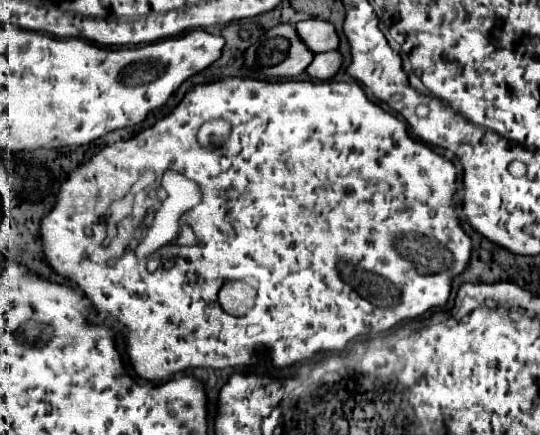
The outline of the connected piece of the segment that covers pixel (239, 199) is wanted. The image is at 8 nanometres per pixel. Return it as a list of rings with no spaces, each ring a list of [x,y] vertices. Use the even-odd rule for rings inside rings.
[[[223,77],[223,79],[219,79],[219,81],[213,81],[213,83],[205,83],[205,85],[195,85],[195,87],[193,87],[193,91],[189,91],[189,93],[185,93],[185,97],[183,97],[183,101],[181,101],[181,103],[179,103],[179,105],[177,105],[177,107],[175,107],[175,109],[173,109],[173,111],[171,111],[171,113],[169,113],[169,115],[167,115],[167,116],[165,116],[165,117],[163,117],[163,118],[162,118],[162,119],[160,119],[160,120],[158,120],[158,121],[157,121],[157,122],[156,122],[156,123],[155,123],[155,124],[154,124],[154,125],[152,125],[152,126],[150,126],[150,127],[148,127],[148,128],[146,128],[146,129],[144,129],[144,130],[143,130],[143,131],[142,131],[142,132],[140,132],[140,133],[139,133],[139,134],[138,134],[138,135],[135,135],[135,137],[133,137],[133,139],[127,139],[127,140],[125,140],[125,141],[124,141],[124,140],[122,140],[122,141],[119,141],[119,143],[113,143],[113,145],[109,145],[109,147],[105,147],[105,148],[104,148],[104,149],[103,149],[103,151],[100,151],[100,152],[99,152],[99,153],[97,153],[97,155],[95,155],[95,157],[91,157],[91,159],[89,159],[89,161],[85,161],[85,163],[83,163],[83,165],[79,165],[79,167],[77,167],[77,169],[75,169],[75,171],[71,171],[71,175],[69,175],[69,177],[67,177],[67,181],[65,181],[65,183],[63,183],[63,184],[62,184],[62,186],[61,186],[61,189],[60,189],[60,191],[59,191],[59,195],[57,195],[57,197],[55,197],[55,201],[57,201],[57,203],[55,203],[55,205],[53,205],[53,211],[51,211],[51,213],[49,213],[49,215],[47,215],[47,217],[43,217],[43,219],[41,219],[41,239],[43,239],[43,257],[45,257],[45,261],[47,261],[47,263],[49,263],[49,267],[51,267],[51,269],[53,269],[53,271],[55,271],[55,273],[57,273],[57,275],[61,275],[61,277],[65,277],[65,279],[69,279],[69,281],[71,281],[71,283],[73,283],[73,285],[77,285],[77,287],[79,287],[79,289],[81,289],[81,291],[83,291],[83,293],[85,293],[85,297],[87,297],[87,301],[89,301],[89,303],[91,303],[91,307],[93,307],[93,309],[95,309],[95,311],[97,311],[97,313],[99,313],[99,315],[105,315],[105,317],[107,317],[107,319],[115,319],[115,321],[117,321],[117,323],[121,323],[121,327],[123,327],[123,329],[125,329],[125,341],[127,341],[127,345],[125,345],[125,353],[127,353],[127,357],[129,357],[129,363],[131,363],[131,367],[133,367],[133,371],[135,371],[135,375],[137,375],[137,377],[141,377],[141,379],[145,379],[145,381],[149,381],[149,383],[153,383],[153,381],[167,381],[167,379],[169,379],[169,377],[171,377],[171,375],[177,375],[177,373],[181,373],[181,371],[185,371],[185,369],[193,369],[193,367],[195,367],[195,369],[199,369],[199,367],[201,367],[201,369],[227,369],[227,367],[251,367],[251,365],[267,365],[267,367],[269,367],[269,365],[271,365],[271,369],[279,369],[279,371],[281,371],[281,369],[285,369],[285,367],[291,367],[291,365],[295,365],[295,363],[299,363],[299,361],[307,361],[307,359],[311,359],[311,357],[315,357],[315,355],[317,355],[317,353],[339,353],[339,351],[343,351],[343,349],[345,349],[345,347],[347,347],[347,343],[349,343],[349,341],[351,341],[351,339],[355,339],[355,337],[357,337],[357,335],[369,335],[369,333],[383,333],[383,331],[389,331],[389,329],[391,329],[391,327],[395,327],[395,325],[397,325],[397,323],[401,323],[401,321],[407,321],[407,319],[415,319],[415,317],[419,317],[419,315],[423,315],[423,313],[425,313],[425,311],[429,311],[429,309],[433,309],[433,307],[445,307],[445,305],[447,305],[447,301],[449,301],[449,293],[451,293],[451,283],[453,283],[453,277],[459,277],[459,275],[461,275],[461,273],[463,273],[463,271],[465,271],[465,269],[467,269],[467,267],[469,267],[469,261],[471,261],[471,253],[473,253],[473,245],[471,245],[471,239],[469,239],[469,235],[467,235],[467,233],[465,233],[465,231],[463,231],[463,227],[461,227],[461,223],[459,223],[459,215],[457,215],[457,211],[455,211],[455,207],[457,207],[457,203],[459,203],[459,197],[457,197],[457,169],[455,169],[455,165],[453,165],[453,161],[449,161],[449,159],[447,159],[447,157],[443,157],[443,155],[439,155],[439,153],[435,153],[435,151],[433,151],[433,149],[431,149],[431,147],[427,147],[427,145],[423,145],[423,143],[421,143],[421,141],[417,141],[417,139],[413,139],[413,137],[411,137],[411,135],[409,135],[409,133],[407,133],[407,127],[405,127],[405,125],[403,125],[403,121],[401,121],[401,119],[397,119],[397,117],[395,117],[395,115],[391,115],[391,113],[385,113],[385,111],[383,111],[383,109],[381,109],[381,107],[379,107],[379,105],[375,105],[375,103],[371,103],[371,101],[369,101],[369,99],[367,99],[367,95],[365,95],[365,91],[363,91],[363,89],[361,89],[361,87],[359,87],[359,85],[357,85],[357,83],[343,83],[343,81],[317,81],[317,83],[315,83],[315,81],[295,81],[295,79],[287,79],[287,81],[275,81],[275,83],[267,83],[267,81],[261,81],[261,79],[251,79],[251,81],[255,81],[255,83],[257,83],[257,91],[249,91],[249,79],[251,79],[251,77]],[[211,119],[225,119],[225,121],[229,121],[229,123],[231,123],[231,137],[229,137],[229,141],[227,141],[227,143],[223,143],[223,145],[219,145],[219,147],[215,147],[215,149],[201,149],[201,147],[199,147],[199,143],[197,143],[197,139],[195,139],[195,133],[197,133],[197,129],[199,129],[199,127],[201,127],[201,125],[203,125],[203,123],[205,123],[205,121],[211,121]],[[143,169],[153,169],[153,171],[155,171],[155,173],[157,173],[157,175],[161,175],[161,173],[163,173],[163,171],[167,171],[167,169],[175,169],[175,171],[177,171],[177,173],[181,173],[181,175],[185,175],[185,177],[187,177],[187,179],[191,179],[191,181],[195,181],[195,183],[197,183],[197,185],[199,185],[199,189],[201,189],[201,203],[199,203],[199,205],[197,205],[197,207],[195,207],[195,211],[187,211],[187,213],[185,213],[185,215],[183,215],[183,221],[185,221],[185,223],[189,223],[189,225],[191,225],[191,229],[193,229],[193,231],[195,231],[195,237],[197,237],[197,243],[195,243],[195,245],[181,245],[181,247],[171,247],[171,245],[167,245],[167,247],[163,247],[163,249],[161,249],[161,251],[159,251],[159,253],[161,253],[161,255],[163,255],[163,263],[161,263],[161,265],[159,265],[159,267],[157,267],[157,271],[153,271],[153,273],[149,273],[149,271],[147,271],[147,269],[145,269],[145,263],[143,263],[143,261],[139,261],[139,259],[137,259],[137,257],[135,257],[135,245],[137,245],[137,243],[139,243],[139,241],[141,241],[141,235],[107,235],[107,223],[105,223],[105,219],[107,219],[107,215],[109,215],[109,205],[111,205],[111,203],[113,203],[113,201],[115,201],[115,199],[121,199],[121,197],[125,197],[125,195],[127,195],[127,193],[129,193],[129,189],[131,189],[131,185],[133,185],[133,183],[135,183],[135,181],[137,181],[137,179],[139,179],[139,173],[141,173],[141,171],[143,171]],[[249,275],[251,275],[251,277],[255,277],[255,281],[257,281],[257,301],[255,301],[255,305],[253,305],[253,311],[247,311],[247,315],[243,315],[243,317],[233,317],[233,315],[229,315],[229,313],[225,313],[225,311],[223,311],[223,309],[221,309],[221,305],[219,305],[219,301],[217,301],[217,300],[218,300],[218,293],[219,293],[219,290],[220,290],[220,289],[221,289],[221,287],[223,287],[223,285],[224,285],[224,284],[225,284],[225,283],[227,283],[227,282],[229,282],[229,281],[239,281],[239,280],[245,280],[245,277],[249,277]]]

